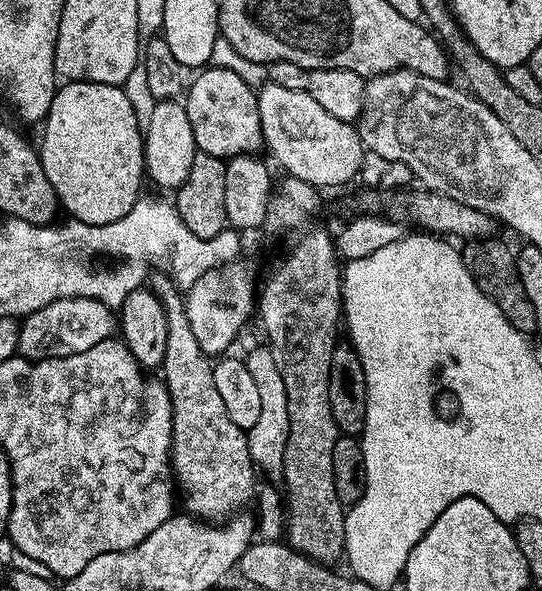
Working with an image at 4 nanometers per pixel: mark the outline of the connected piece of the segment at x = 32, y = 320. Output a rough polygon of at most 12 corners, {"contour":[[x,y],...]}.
{"contour":[[63,298],[19,324],[16,355],[74,356],[115,332],[95,298]]}

